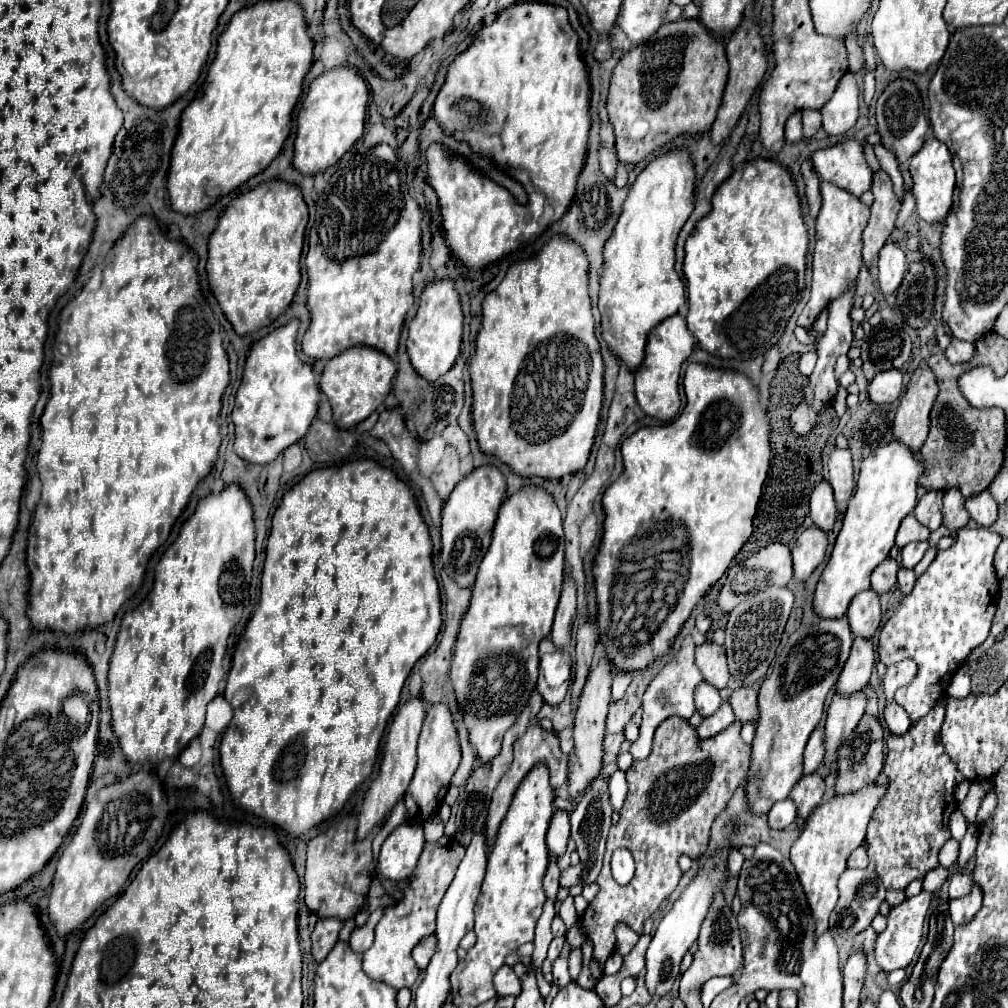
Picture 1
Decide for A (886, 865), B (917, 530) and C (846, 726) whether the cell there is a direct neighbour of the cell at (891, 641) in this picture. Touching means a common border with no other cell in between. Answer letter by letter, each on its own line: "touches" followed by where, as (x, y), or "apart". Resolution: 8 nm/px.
A: touches (930, 709)
B: apart
C: apart

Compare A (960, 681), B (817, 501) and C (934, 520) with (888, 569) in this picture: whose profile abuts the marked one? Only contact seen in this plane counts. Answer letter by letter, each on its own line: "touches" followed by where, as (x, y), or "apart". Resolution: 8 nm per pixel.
A: apart
B: apart
C: apart

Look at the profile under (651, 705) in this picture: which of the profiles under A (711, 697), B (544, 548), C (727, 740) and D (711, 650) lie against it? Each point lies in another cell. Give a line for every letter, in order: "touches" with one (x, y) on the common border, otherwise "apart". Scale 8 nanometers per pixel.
A: touches (693, 694)
B: apart
C: touches (655, 731)
D: touches (696, 664)

